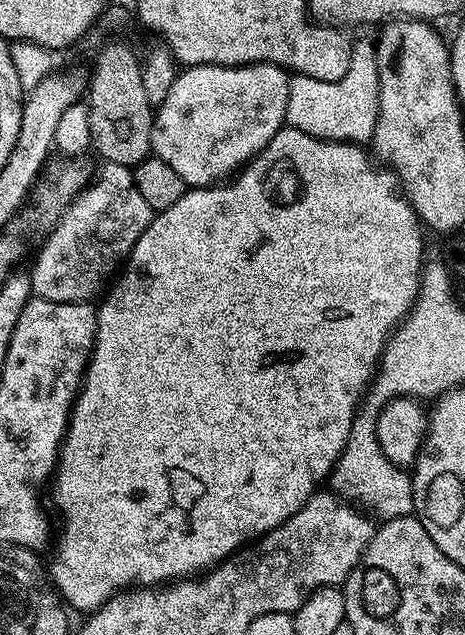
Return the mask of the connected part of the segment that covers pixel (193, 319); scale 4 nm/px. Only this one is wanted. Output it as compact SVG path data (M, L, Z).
M291 127L279 129L274 139L266 143L263 151L253 157L231 179L207 187L189 188L182 195L182 199L174 203L174 207L161 209L153 216L152 222L146 227L146 231L142 231L138 243L132 248L132 253L123 266L122 272L107 290L108 298L98 305L96 341L92 344L92 356L84 374L82 388L76 395L76 404L72 407L68 432L64 435L64 444L60 446L60 460L54 474L56 505L60 508L61 519L64 520L64 530L60 533L60 542L56 545L56 558L53 559L52 565L50 561L50 576L61 598L73 610L74 608L81 609L84 615L91 615L105 605L110 598L115 597L118 591L128 591L133 587L160 587L177 579L192 579L203 574L213 565L229 560L233 553L245 548L249 543L264 537L271 529L277 529L282 523L286 523L290 515L299 511L317 493L323 486L320 484L323 481L325 484L329 480L336 461L342 455L350 439L350 427L361 408L366 390L372 384L372 378L376 376L380 357L384 354L388 339L395 333L397 325L412 310L412 304L416 302L416 296L420 290L420 279L426 264L424 237L420 234L420 229L422 230L422 222L416 216L407 197L404 196L396 174L377 164L364 145L354 145L346 141L323 141L306 135L306 131L298 131Z

